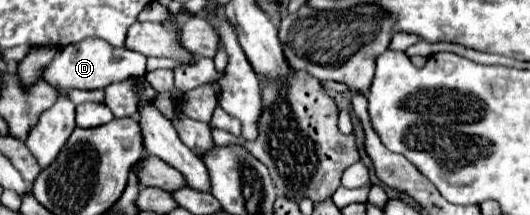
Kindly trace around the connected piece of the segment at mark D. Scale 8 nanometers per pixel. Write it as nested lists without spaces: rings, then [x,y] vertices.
[[[85,39],[79,43],[71,43],[65,47],[59,47],[51,65],[43,69],[43,79],[49,85],[55,85],[55,89],[103,89],[111,83],[129,79],[129,77],[143,77],[145,75],[147,57],[141,53],[135,53],[125,47],[113,47],[111,43],[103,39]]]

